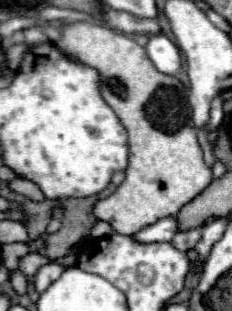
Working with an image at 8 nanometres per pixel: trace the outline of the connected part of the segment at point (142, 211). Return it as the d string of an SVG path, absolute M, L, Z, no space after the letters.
M92 19L64 23L60 27L60 39L54 45L70 59L82 65L90 65L92 69L100 73L100 93L128 131L130 157L126 167L126 179L118 185L118 189L110 197L96 201L96 205L92 207L92 215L98 221L110 223L112 231L120 235L134 235L146 225L154 225L162 217L170 217L170 215L174 217L186 203L190 203L196 195L200 195L212 181L212 171L210 167L206 167L202 159L202 149L196 139L198 129L192 123L192 113L190 113L184 85L176 77L158 73L152 61L148 59L146 49L140 47L134 39L122 33L114 33L110 27L100 25Z

